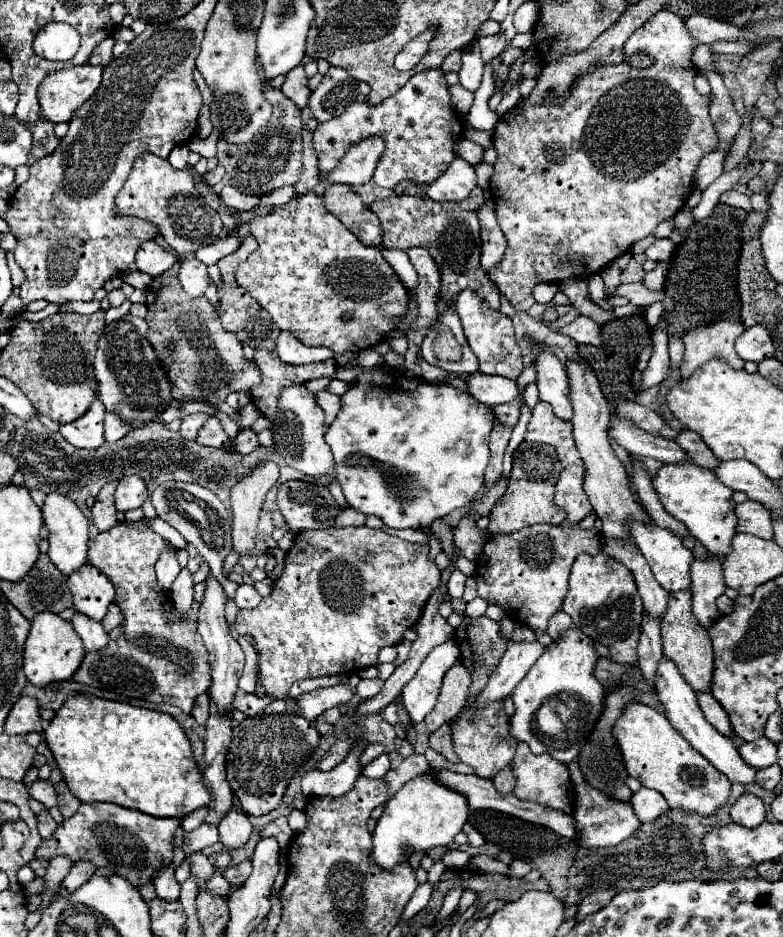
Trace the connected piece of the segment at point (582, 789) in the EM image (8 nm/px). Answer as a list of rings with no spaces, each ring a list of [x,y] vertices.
[[[573,761],[567,765],[571,779],[575,783],[575,811],[573,817],[577,821],[577,843],[585,845],[585,847],[611,847],[615,843],[625,841],[629,835],[633,835],[641,823],[637,819],[637,815],[633,813],[631,803],[615,803],[615,799],[607,799],[607,795],[603,795],[601,791],[595,791],[591,785],[587,785],[583,781],[583,773],[579,771],[579,765]]]

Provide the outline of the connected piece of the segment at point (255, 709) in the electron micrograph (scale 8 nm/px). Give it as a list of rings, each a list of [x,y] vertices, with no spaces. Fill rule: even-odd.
[[[237,689],[235,699],[233,699],[233,709],[243,711],[247,717],[255,717],[259,711],[263,711],[265,705],[270,704],[273,700],[271,695],[257,697],[257,695],[245,693],[243,689]]]

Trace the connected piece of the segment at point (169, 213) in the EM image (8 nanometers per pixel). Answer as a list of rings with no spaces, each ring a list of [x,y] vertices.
[[[141,153],[135,159],[123,189],[119,191],[115,205],[117,215],[139,217],[159,229],[159,235],[179,255],[179,281],[185,293],[191,297],[203,297],[209,287],[209,273],[207,265],[195,259],[195,251],[201,245],[209,245],[219,237],[219,233],[223,231],[223,221],[215,211],[211,213],[205,199],[197,195],[191,173],[175,171],[167,159],[161,159],[153,153]]]

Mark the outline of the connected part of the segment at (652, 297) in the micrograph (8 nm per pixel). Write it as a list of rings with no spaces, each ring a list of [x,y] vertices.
[[[629,283],[629,285],[621,285],[617,289],[617,295],[627,297],[633,305],[651,305],[655,301],[663,303],[665,311],[673,311],[675,303],[671,303],[671,299],[667,299],[667,295],[663,291],[651,291],[647,289],[643,283]]]

